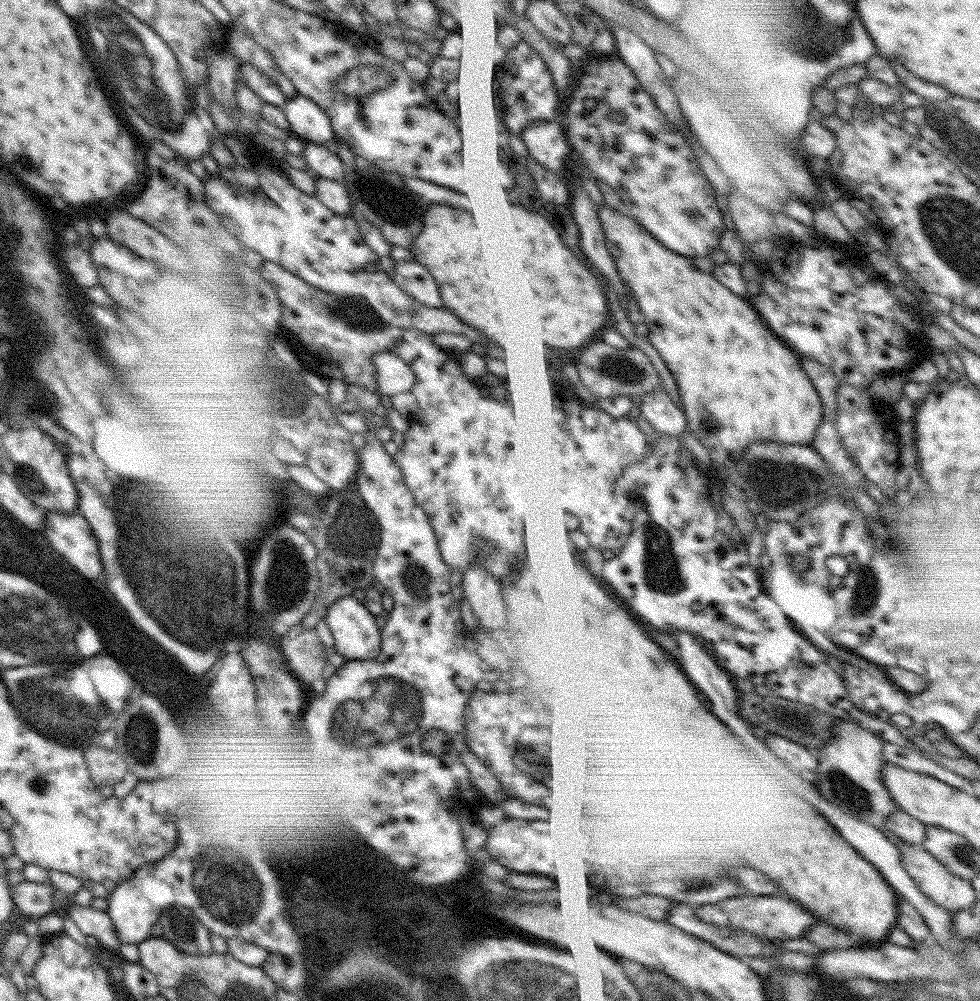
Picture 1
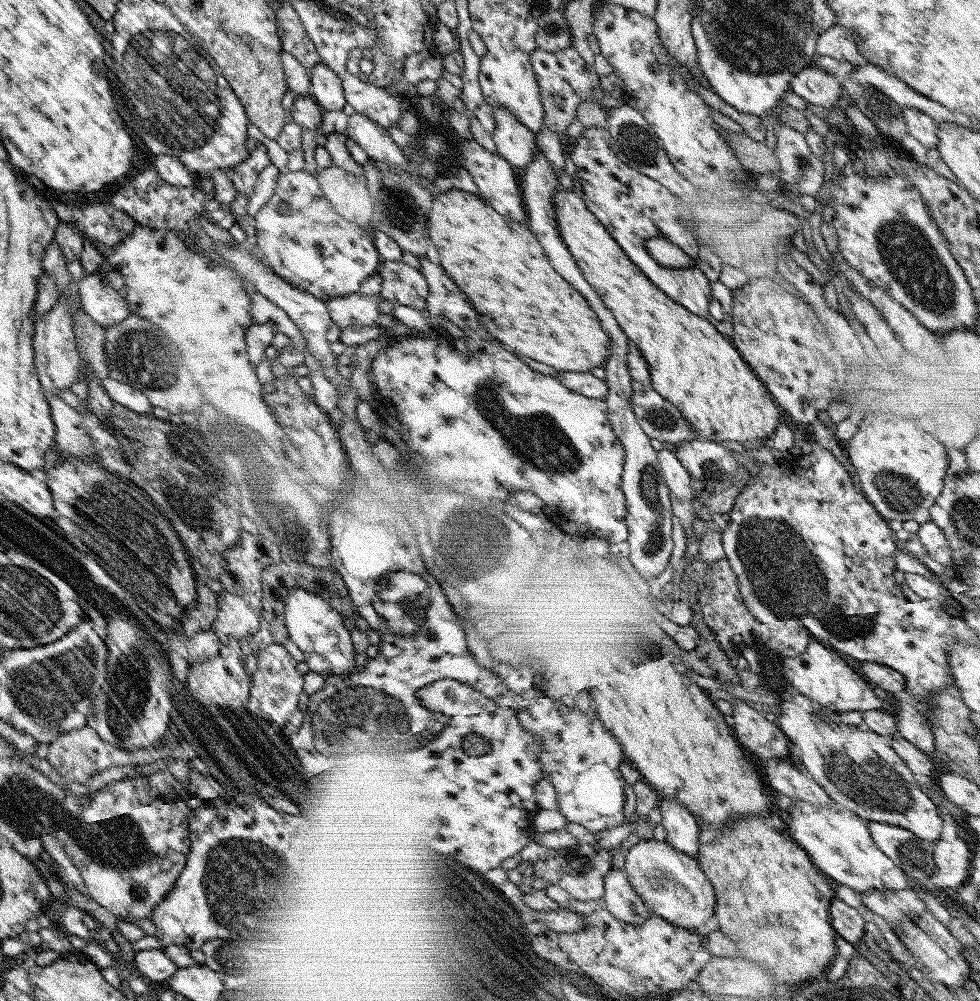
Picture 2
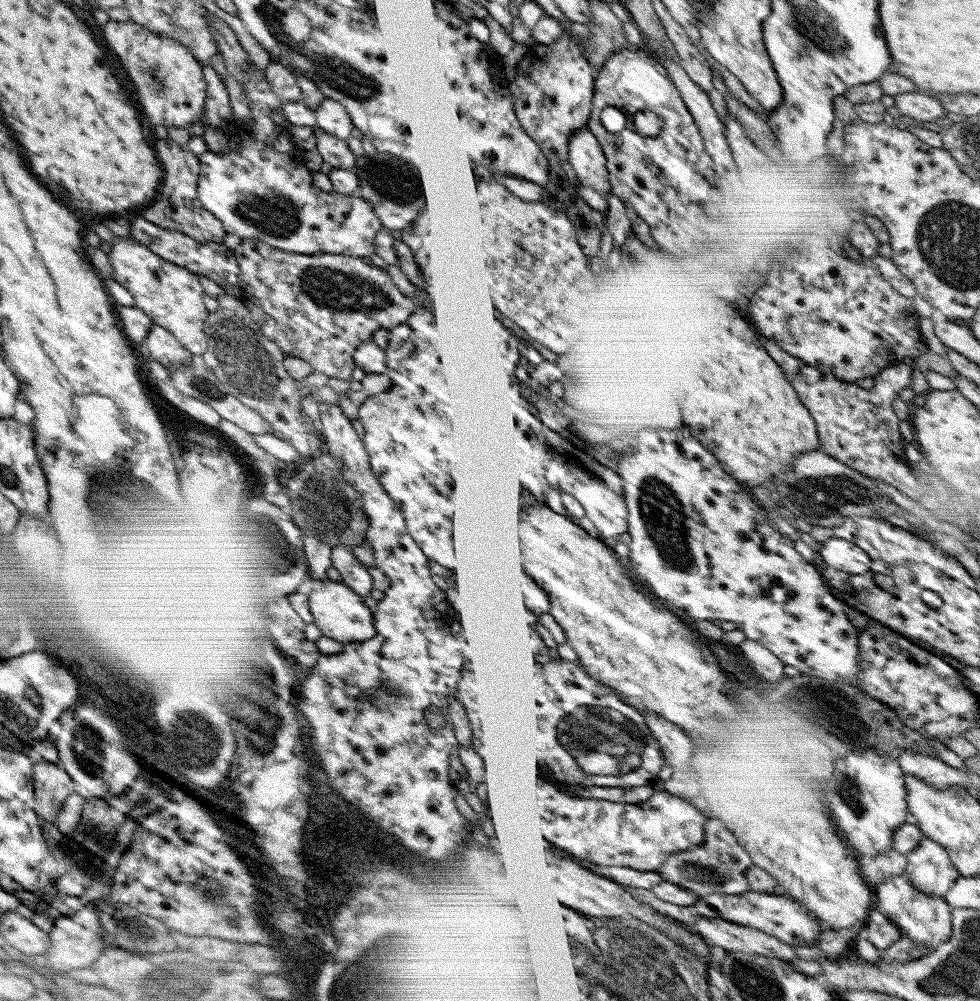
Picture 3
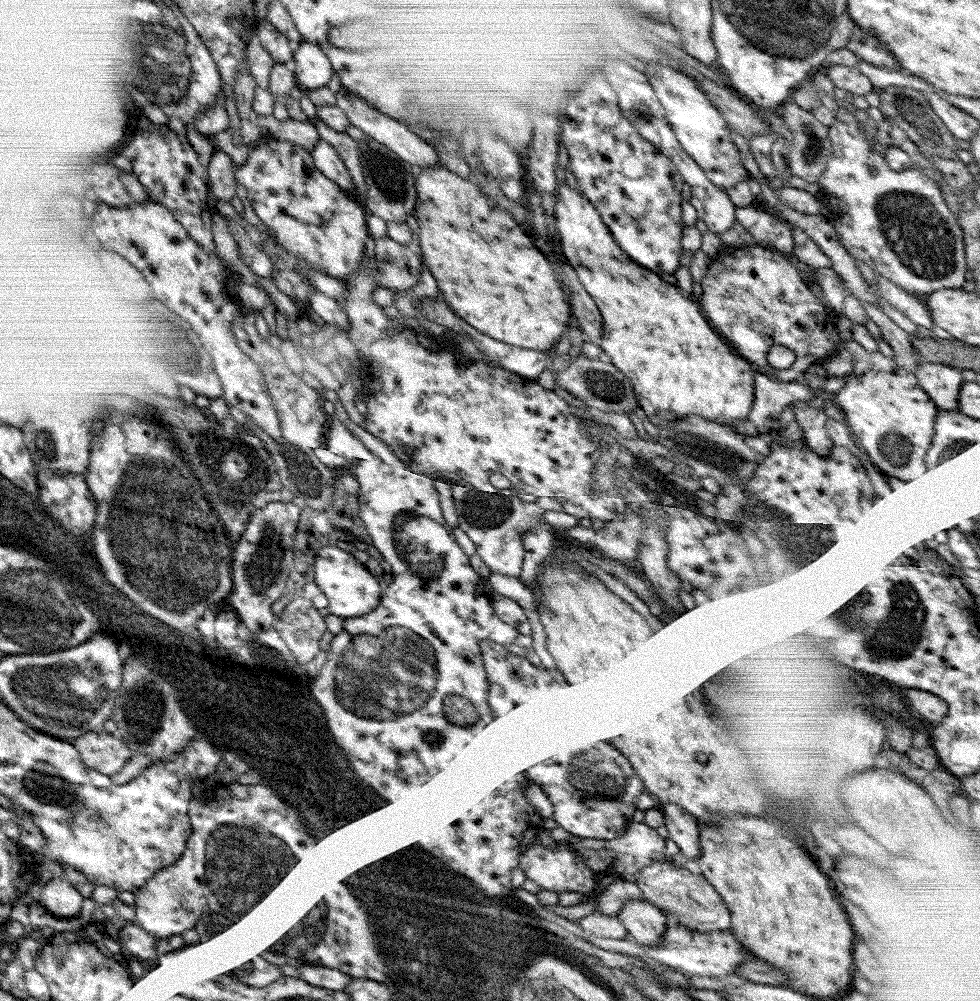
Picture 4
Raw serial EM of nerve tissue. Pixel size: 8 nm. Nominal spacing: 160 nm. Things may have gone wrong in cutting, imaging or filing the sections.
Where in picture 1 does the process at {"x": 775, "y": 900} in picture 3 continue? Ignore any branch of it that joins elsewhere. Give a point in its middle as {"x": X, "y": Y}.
{"x": 779, "y": 919}

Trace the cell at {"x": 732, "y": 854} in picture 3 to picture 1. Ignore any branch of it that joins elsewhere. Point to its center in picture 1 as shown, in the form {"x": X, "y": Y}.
{"x": 698, "y": 879}

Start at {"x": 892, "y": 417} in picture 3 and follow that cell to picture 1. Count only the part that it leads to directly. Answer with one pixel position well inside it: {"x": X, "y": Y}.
{"x": 866, "y": 425}

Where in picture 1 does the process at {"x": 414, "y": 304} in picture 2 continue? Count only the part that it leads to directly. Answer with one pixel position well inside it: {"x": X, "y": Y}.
{"x": 414, "y": 281}

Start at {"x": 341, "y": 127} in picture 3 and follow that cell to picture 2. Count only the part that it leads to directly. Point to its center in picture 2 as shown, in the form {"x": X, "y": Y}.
{"x": 326, "y": 87}

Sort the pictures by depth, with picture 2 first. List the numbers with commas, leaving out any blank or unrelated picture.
2, 4, 1, 3

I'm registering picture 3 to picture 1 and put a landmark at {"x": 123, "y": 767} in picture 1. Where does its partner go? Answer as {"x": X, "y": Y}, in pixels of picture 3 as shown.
{"x": 70, "y": 773}

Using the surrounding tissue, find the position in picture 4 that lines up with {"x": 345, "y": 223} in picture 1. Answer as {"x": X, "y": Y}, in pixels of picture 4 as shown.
{"x": 344, "y": 186}

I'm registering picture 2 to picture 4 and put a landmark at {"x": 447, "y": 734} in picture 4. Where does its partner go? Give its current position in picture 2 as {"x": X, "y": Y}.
{"x": 460, "y": 765}

